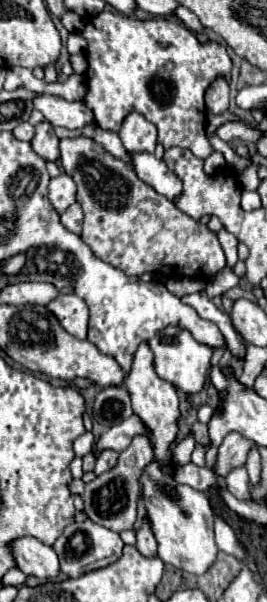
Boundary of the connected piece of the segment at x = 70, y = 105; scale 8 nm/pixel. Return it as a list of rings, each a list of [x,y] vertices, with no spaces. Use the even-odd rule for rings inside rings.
[[[38,96],[34,108],[40,110],[52,126],[64,126],[70,130],[82,130],[84,126],[94,122],[92,110],[84,106],[84,102],[68,102],[58,96]]]

